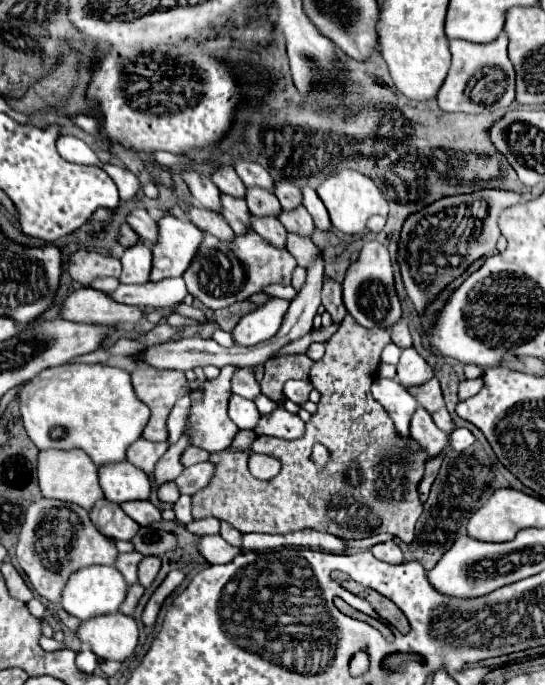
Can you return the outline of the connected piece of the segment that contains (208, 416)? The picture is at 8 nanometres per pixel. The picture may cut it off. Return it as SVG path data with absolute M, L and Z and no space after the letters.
M225 366L221 368L219 378L215 380L207 380L203 386L203 398L199 402L191 404L191 416L189 416L189 428L193 430L193 442L195 446L209 450L209 452L219 452L229 448L229 444L233 442L233 438L237 436L239 428L235 426L235 422L231 422L229 414L227 414L227 402L231 398L231 378L233 378L235 366Z

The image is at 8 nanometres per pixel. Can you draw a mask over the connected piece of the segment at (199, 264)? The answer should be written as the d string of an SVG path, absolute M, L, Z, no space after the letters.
M249 230L245 236L237 236L235 242L219 242L215 236L205 234L203 246L183 278L195 298L199 298L211 310L221 310L251 298L271 284L289 286L295 266L297 262L291 258L291 254L287 254L287 250L271 246L265 238L259 238L255 230Z

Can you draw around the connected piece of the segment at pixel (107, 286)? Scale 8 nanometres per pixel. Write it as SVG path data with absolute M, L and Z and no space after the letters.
M97 278L93 280L89 286L95 288L95 290L101 290L101 292L111 292L111 290L117 290L121 282L117 278Z

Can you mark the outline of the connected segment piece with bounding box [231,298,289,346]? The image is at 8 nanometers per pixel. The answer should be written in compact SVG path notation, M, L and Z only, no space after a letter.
M271 298L261 308L257 308L253 312L249 312L247 316L243 316L237 322L237 326L233 328L233 332L231 332L235 344L239 344L239 346L255 346L255 344L265 342L271 336L275 336L287 308L289 308L287 300Z

